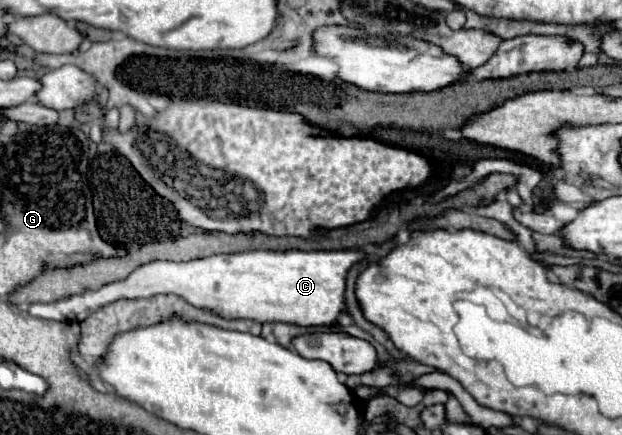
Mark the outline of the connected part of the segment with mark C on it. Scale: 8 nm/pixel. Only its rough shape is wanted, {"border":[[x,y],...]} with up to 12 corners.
{"border":[[355,250],[151,260],[29,304],[83,322],[119,296],[175,292],[223,318],[329,326]]}

